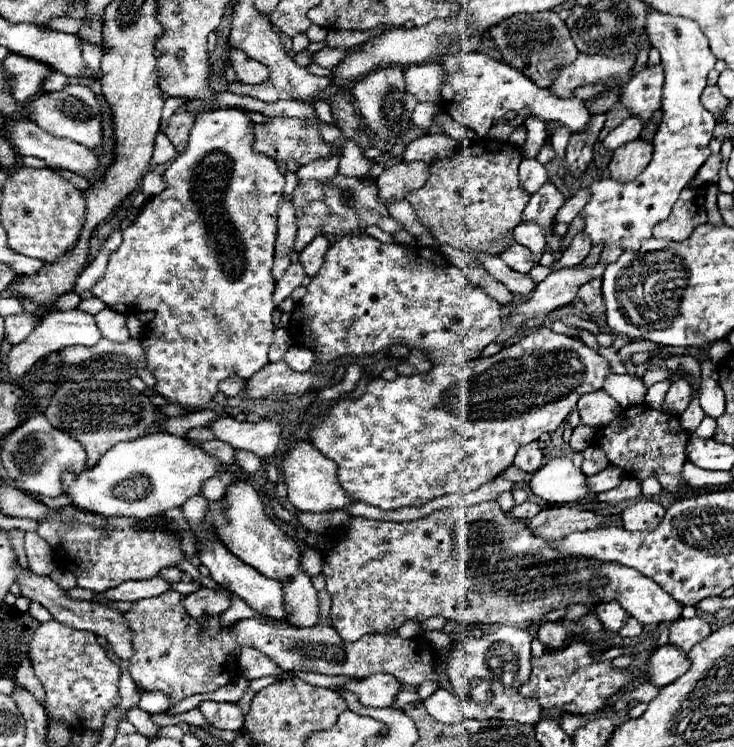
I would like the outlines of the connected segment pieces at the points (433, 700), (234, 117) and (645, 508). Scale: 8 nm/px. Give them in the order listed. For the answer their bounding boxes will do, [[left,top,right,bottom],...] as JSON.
[[425,688,463,724],[93,108,285,410],[619,498,665,530]]

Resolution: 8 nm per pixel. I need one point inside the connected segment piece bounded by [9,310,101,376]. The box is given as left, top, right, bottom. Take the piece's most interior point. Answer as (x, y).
(57, 330)

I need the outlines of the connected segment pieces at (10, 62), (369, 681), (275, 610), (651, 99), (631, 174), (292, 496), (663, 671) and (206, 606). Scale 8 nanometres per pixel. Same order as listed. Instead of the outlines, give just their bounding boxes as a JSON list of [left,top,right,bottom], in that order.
[[3,54,53,102],[337,674,401,708],[197,534,287,620],[619,64,663,122],[609,138,653,182],[283,442,351,512],[641,644,691,688],[183,588,229,622]]

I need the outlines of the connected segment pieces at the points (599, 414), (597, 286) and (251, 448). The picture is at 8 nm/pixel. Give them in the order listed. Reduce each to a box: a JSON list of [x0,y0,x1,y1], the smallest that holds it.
[[577,390,621,428],[577,278,603,310],[209,416,281,458]]

